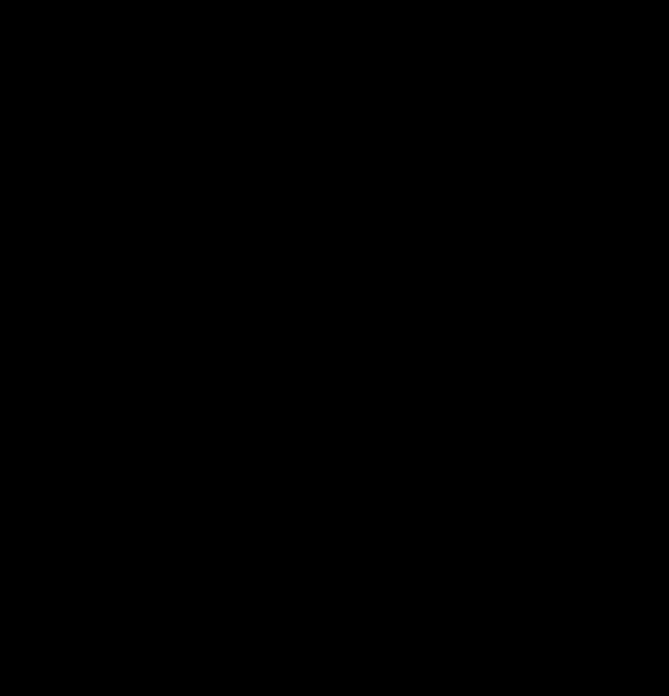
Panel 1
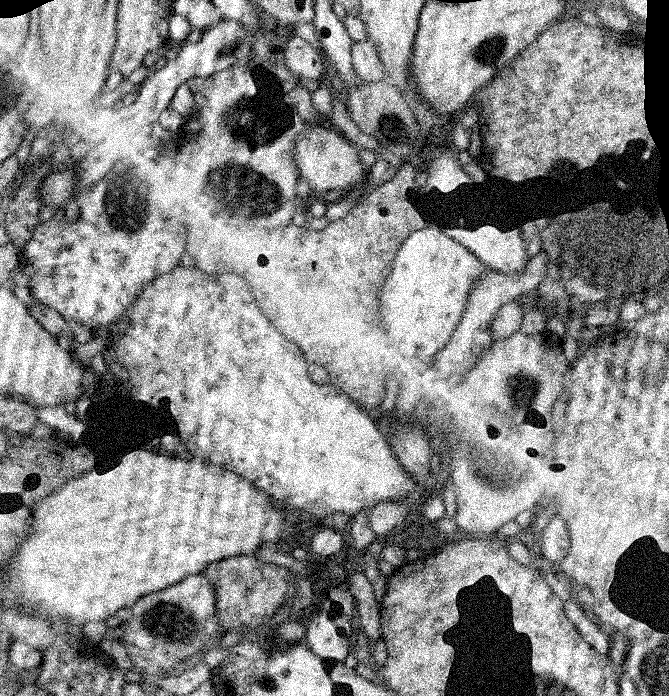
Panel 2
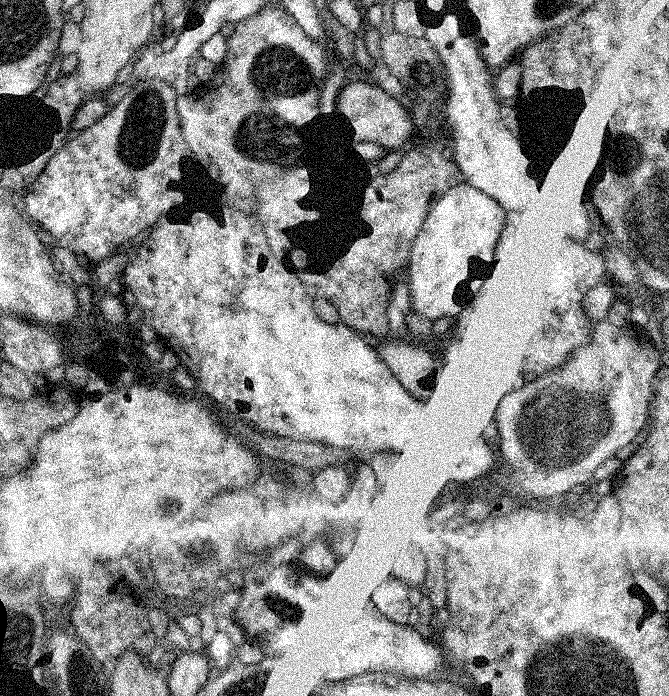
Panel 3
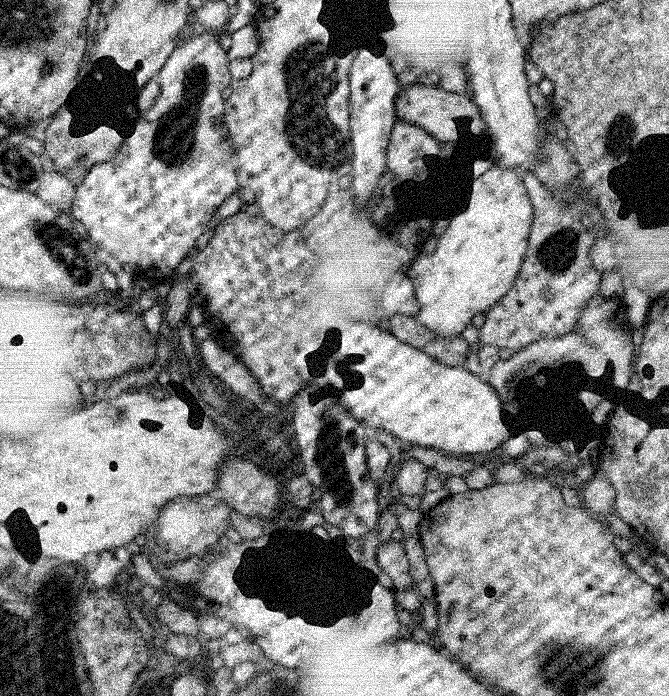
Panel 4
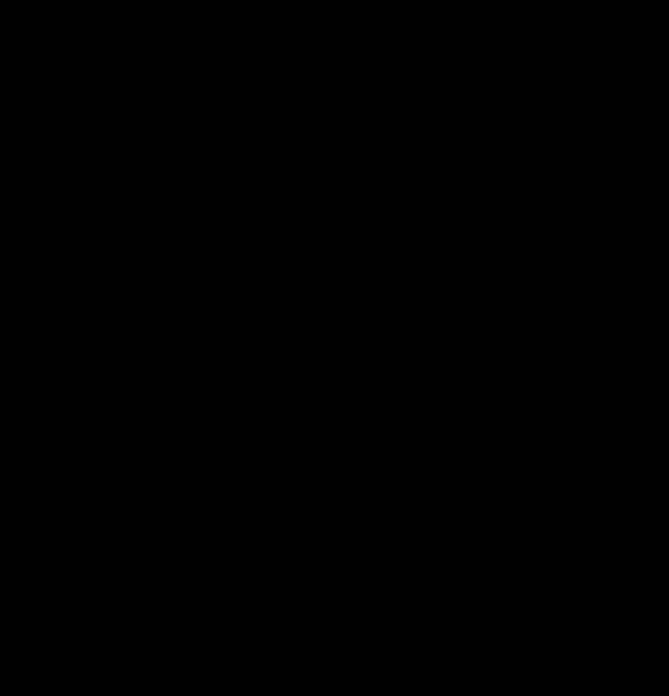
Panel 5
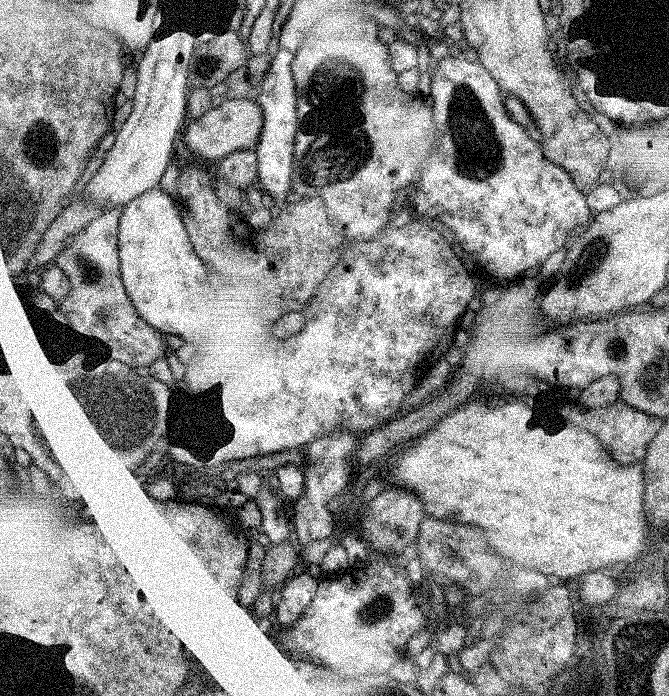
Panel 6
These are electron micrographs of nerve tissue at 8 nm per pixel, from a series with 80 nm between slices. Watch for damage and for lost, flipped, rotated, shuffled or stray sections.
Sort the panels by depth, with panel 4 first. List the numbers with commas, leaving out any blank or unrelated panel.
4, 6, 3, 2

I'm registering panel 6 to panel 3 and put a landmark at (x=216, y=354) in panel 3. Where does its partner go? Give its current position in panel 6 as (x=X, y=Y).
(x=393, y=367)

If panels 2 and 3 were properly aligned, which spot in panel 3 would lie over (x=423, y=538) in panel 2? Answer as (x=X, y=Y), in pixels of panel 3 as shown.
(x=470, y=502)

